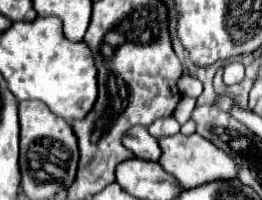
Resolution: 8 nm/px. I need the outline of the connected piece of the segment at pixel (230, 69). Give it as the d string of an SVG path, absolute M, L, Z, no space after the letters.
M230 62L224 66L224 84L236 84L244 80L244 64L242 62Z

